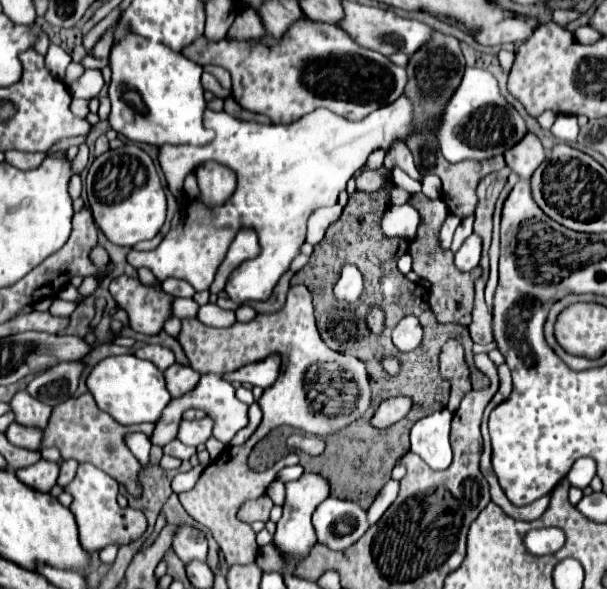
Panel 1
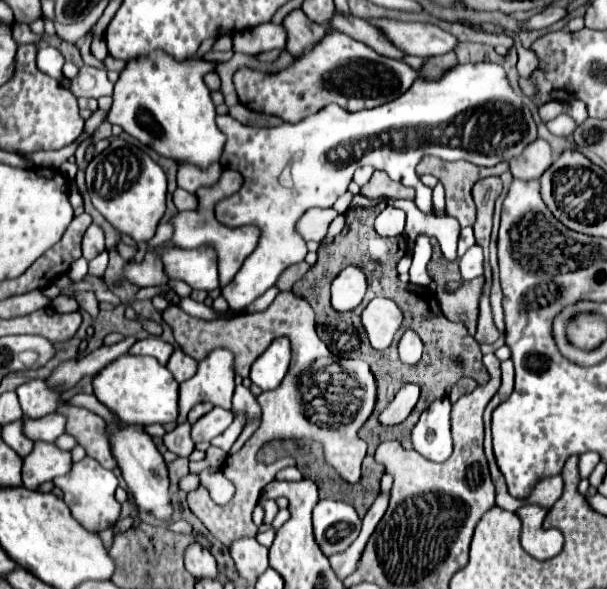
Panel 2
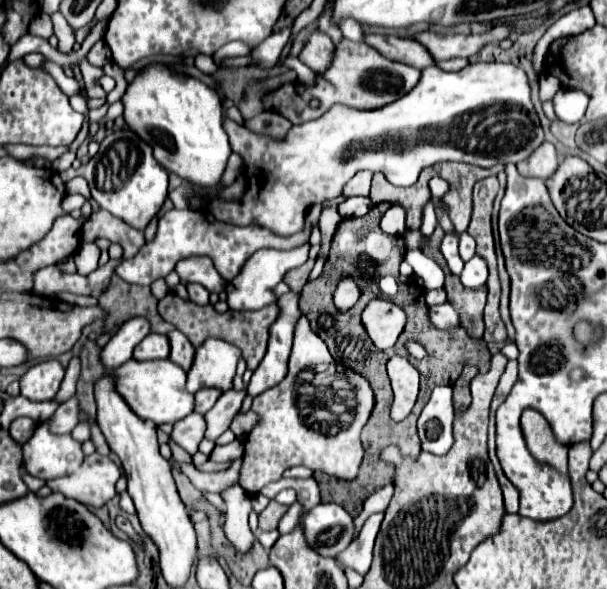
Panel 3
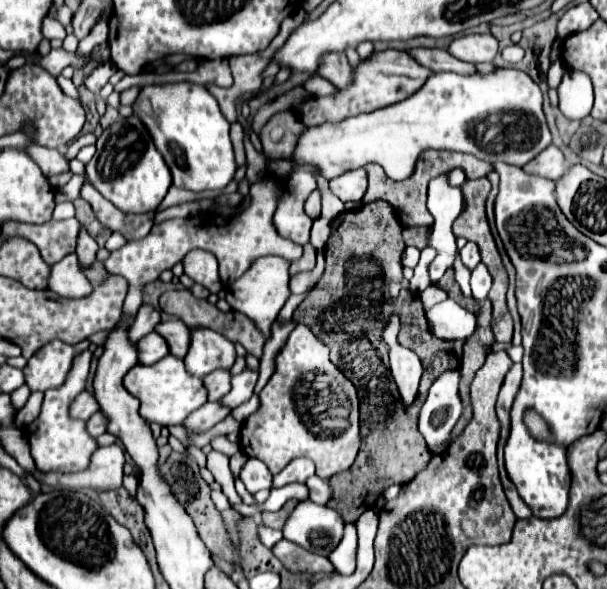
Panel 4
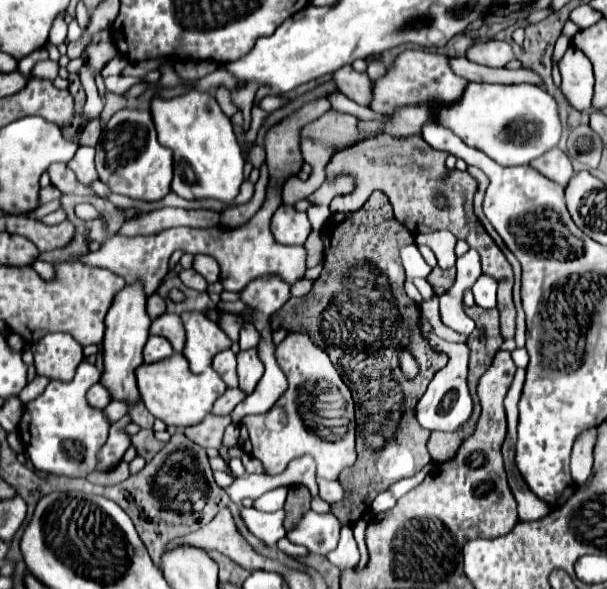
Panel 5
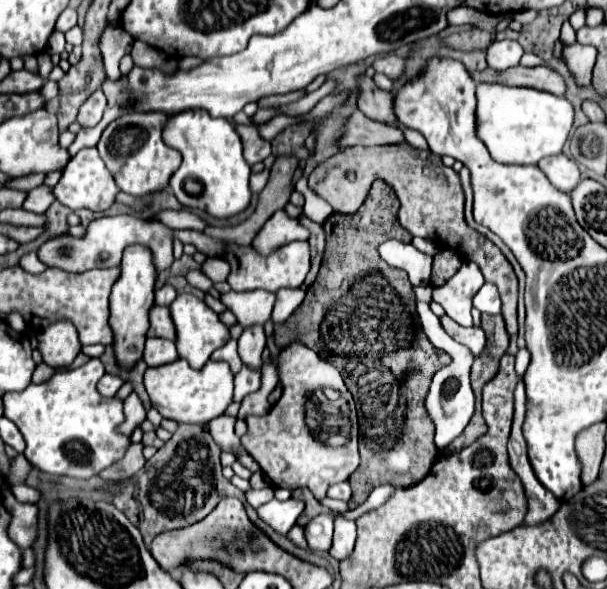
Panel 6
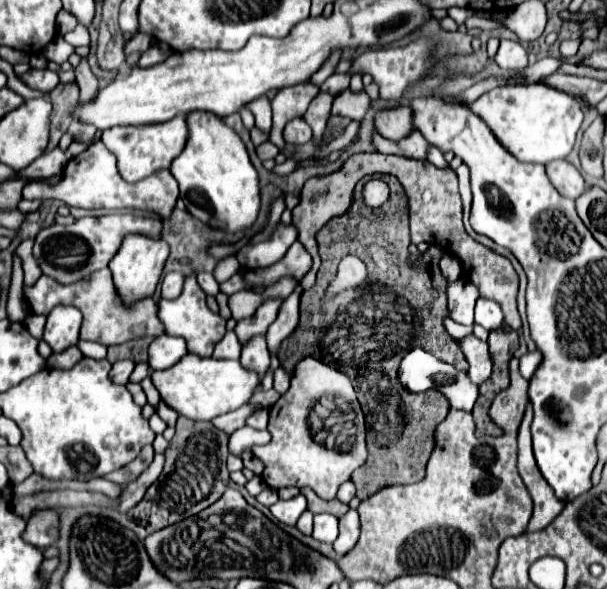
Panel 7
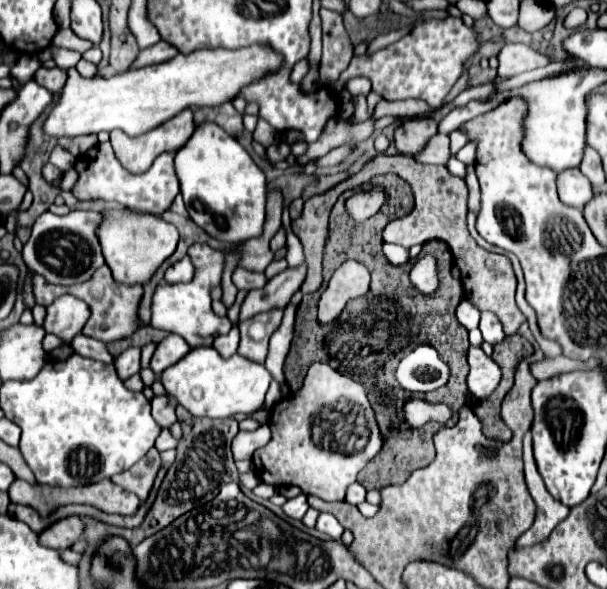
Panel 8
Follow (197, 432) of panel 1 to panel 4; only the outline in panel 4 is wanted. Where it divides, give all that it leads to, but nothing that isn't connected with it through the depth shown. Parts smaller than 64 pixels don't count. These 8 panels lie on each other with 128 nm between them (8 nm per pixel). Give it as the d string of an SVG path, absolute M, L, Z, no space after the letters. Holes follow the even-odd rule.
M244 370L242 374L234 376L232 378L232 388L226 396L220 398L220 404L224 404L226 408L234 410L236 406L244 404L250 400L250 396L254 394L254 386L256 386L256 378L258 378L258 372L254 370ZM214 436L210 444L212 444L214 450L220 450L220 452L224 452L224 454L228 454L228 456L232 456L232 454L236 454L236 452L240 450L238 444L232 444L226 436Z

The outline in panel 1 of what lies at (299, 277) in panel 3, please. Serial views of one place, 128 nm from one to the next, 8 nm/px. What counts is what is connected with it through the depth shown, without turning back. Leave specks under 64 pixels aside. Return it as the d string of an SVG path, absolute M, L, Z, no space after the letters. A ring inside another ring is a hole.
M286 272L286 274L278 280L272 296L270 296L266 302L246 302L246 304L252 306L258 314L278 312L278 310L284 306L284 300L286 300L286 294L288 294L288 288L290 288L290 278L292 278L292 272Z

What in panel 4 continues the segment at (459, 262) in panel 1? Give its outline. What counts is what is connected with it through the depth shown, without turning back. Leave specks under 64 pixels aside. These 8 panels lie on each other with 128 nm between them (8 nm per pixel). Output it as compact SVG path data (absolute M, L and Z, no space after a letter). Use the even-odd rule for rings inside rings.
M480 262L474 270L472 270L472 276L470 276L470 288L472 288L472 296L476 300L484 300L490 292L490 286L492 286L492 276L488 272L488 268L484 268L484 264Z

